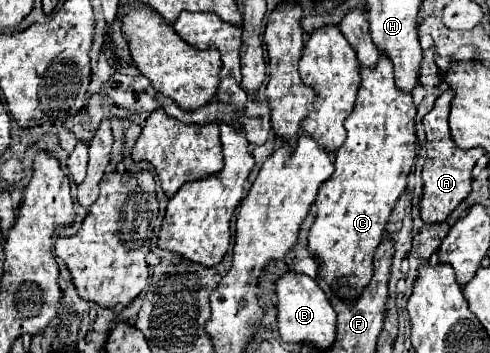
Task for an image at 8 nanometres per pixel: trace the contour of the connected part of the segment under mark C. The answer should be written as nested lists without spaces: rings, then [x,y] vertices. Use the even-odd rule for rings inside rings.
[[[380,55],[380,61],[374,69],[360,69],[362,85],[358,91],[358,99],[354,105],[354,111],[346,117],[344,127],[348,131],[348,137],[344,145],[334,153],[334,173],[332,177],[320,187],[316,197],[316,221],[308,233],[308,251],[312,257],[320,261],[318,277],[326,281],[330,289],[338,289],[338,295],[344,301],[354,301],[366,283],[372,279],[372,257],[376,247],[380,245],[388,217],[400,199],[400,195],[406,191],[408,175],[414,167],[416,157],[416,129],[414,129],[414,117],[416,107],[412,103],[412,95],[398,93],[398,87],[394,85],[394,69],[390,65],[390,59],[386,55]]]

